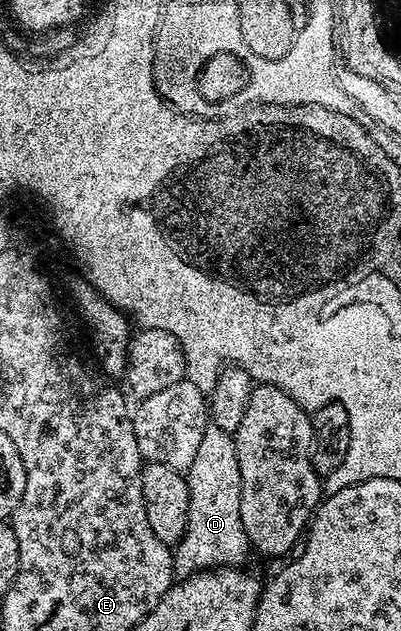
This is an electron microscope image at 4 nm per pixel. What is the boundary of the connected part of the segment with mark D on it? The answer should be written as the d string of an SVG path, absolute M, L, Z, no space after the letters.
M212 424L206 425L203 441L195 452L195 460L187 471L189 511L187 528L175 547L173 569L178 579L188 578L198 570L212 570L218 566L240 567L251 547L243 532L239 516L241 477L239 456L235 456L233 434Z

